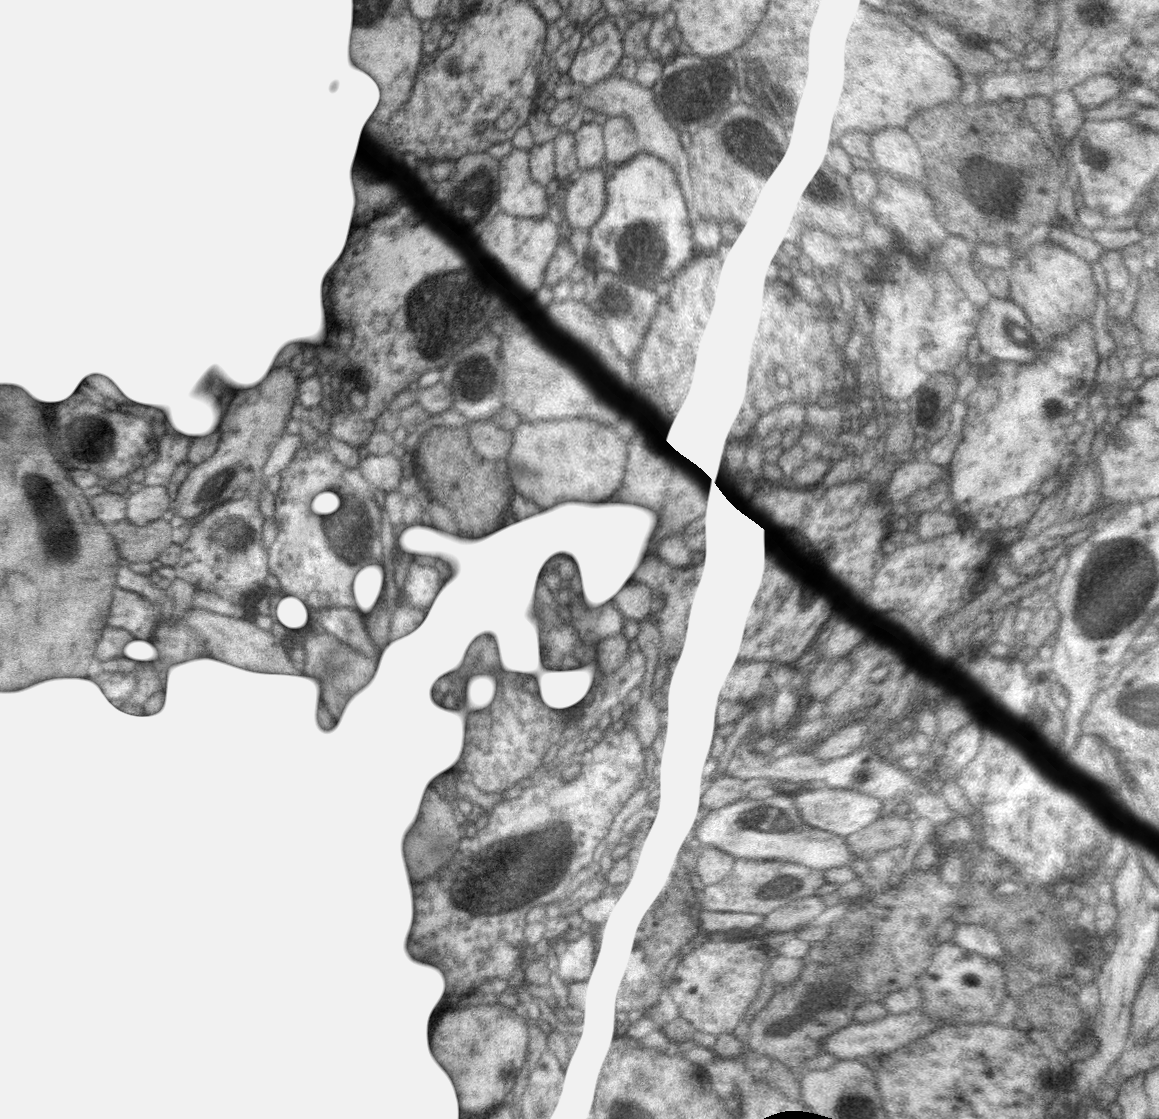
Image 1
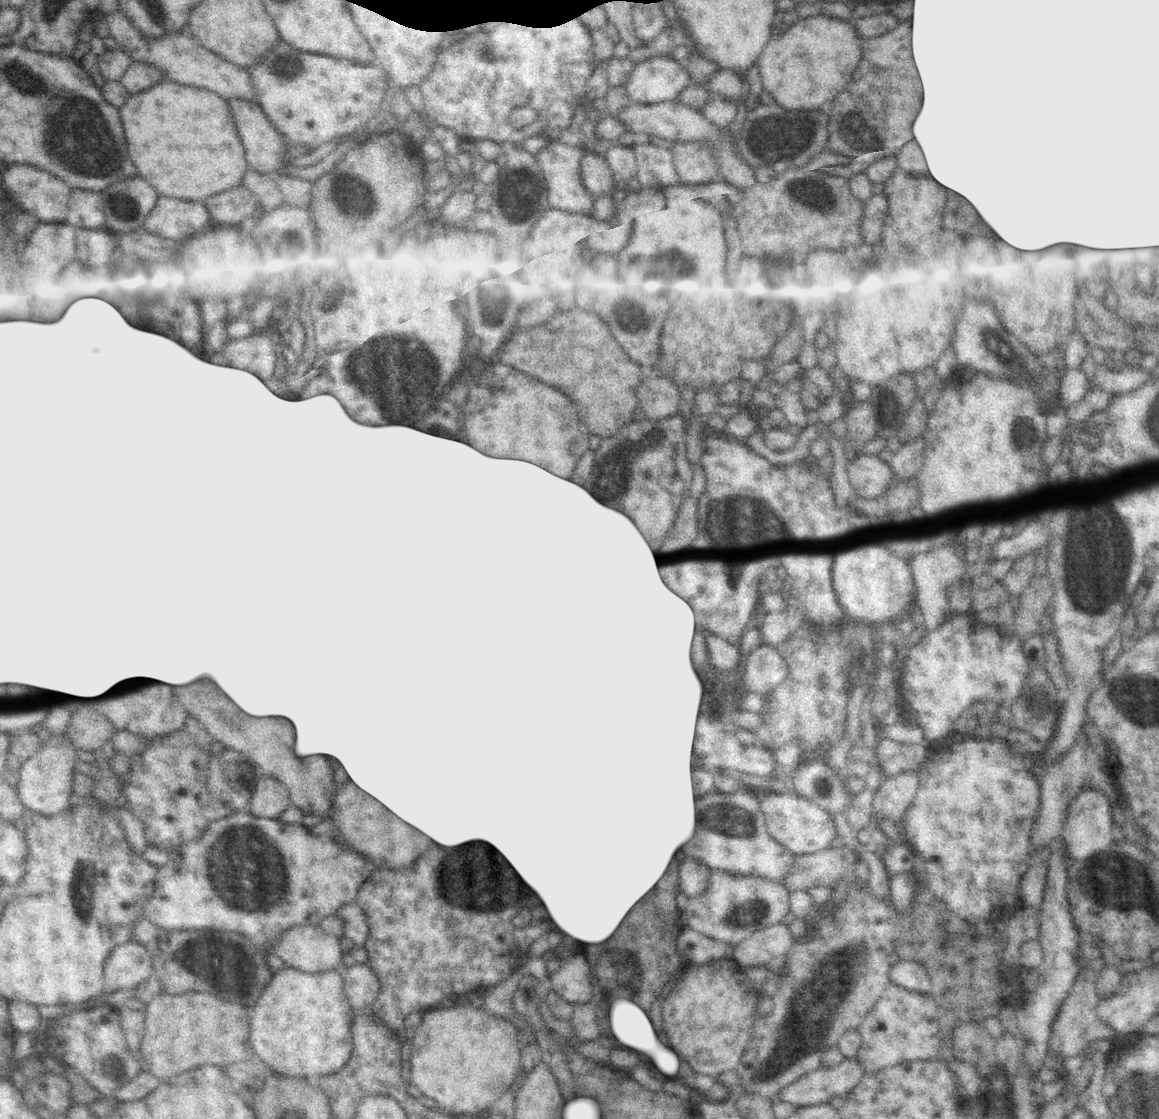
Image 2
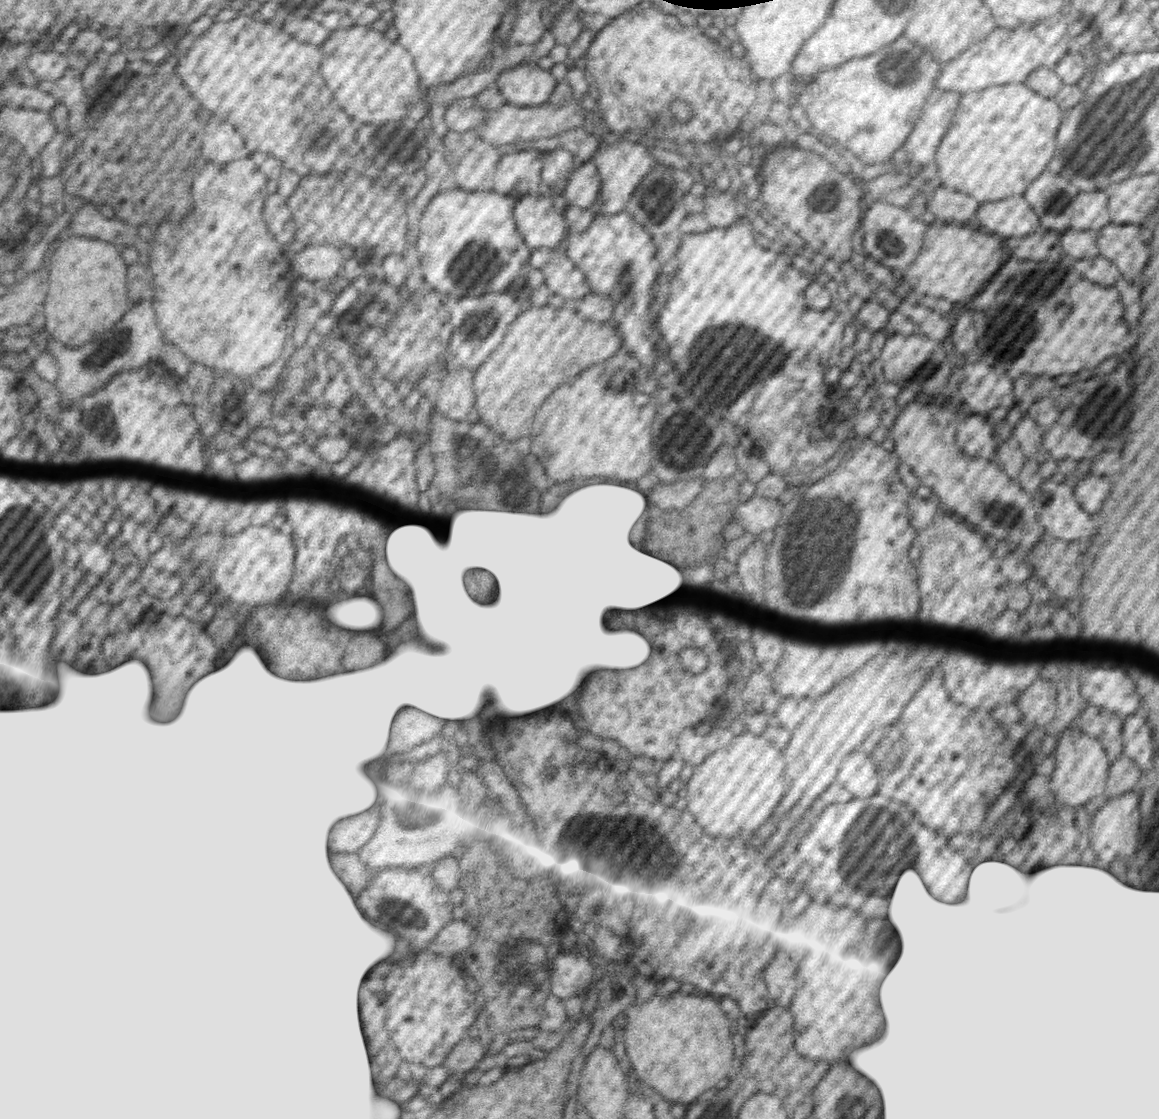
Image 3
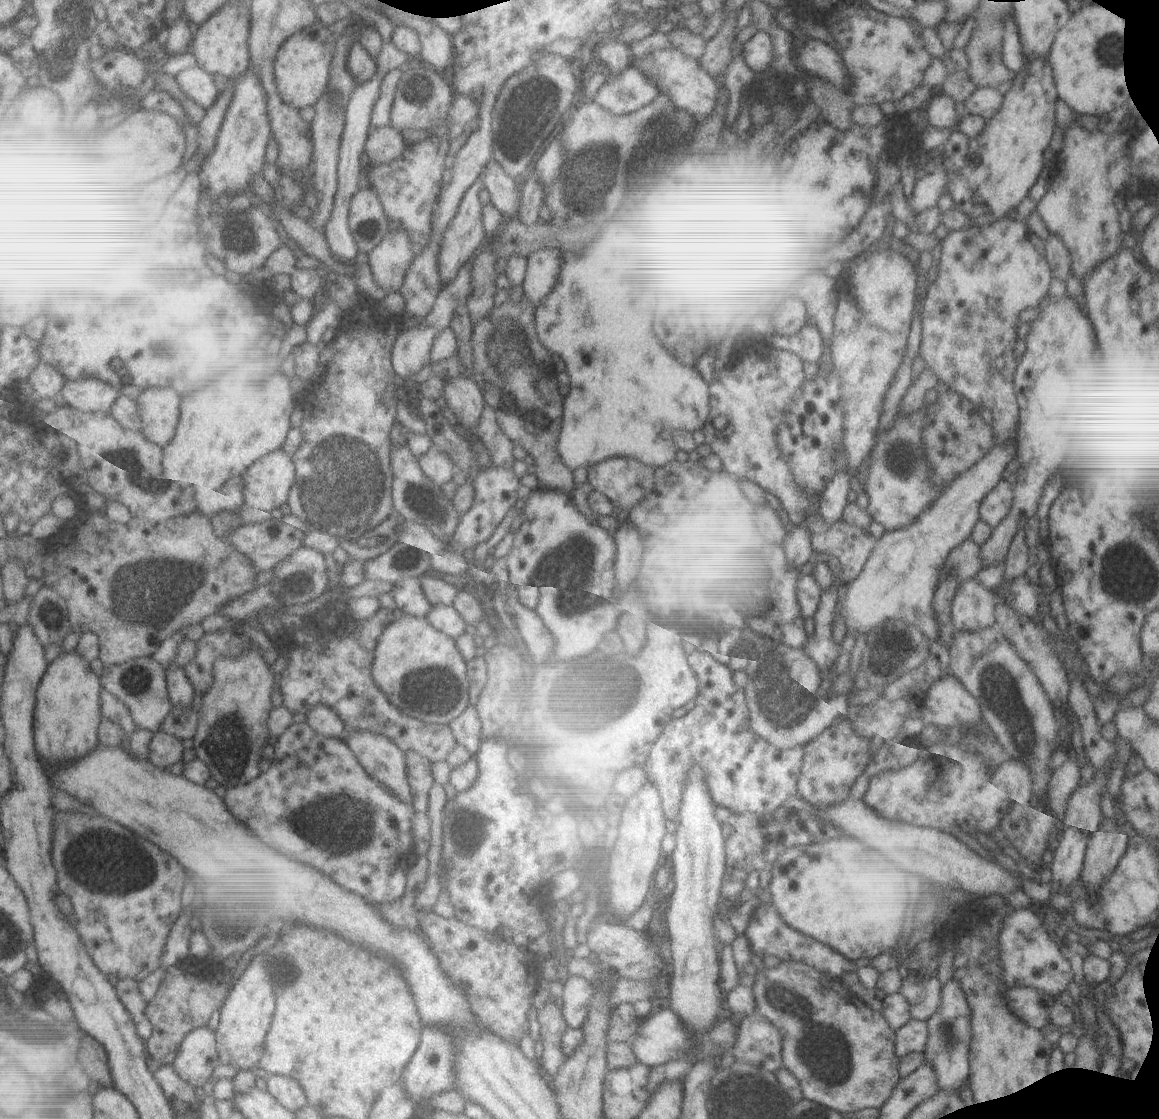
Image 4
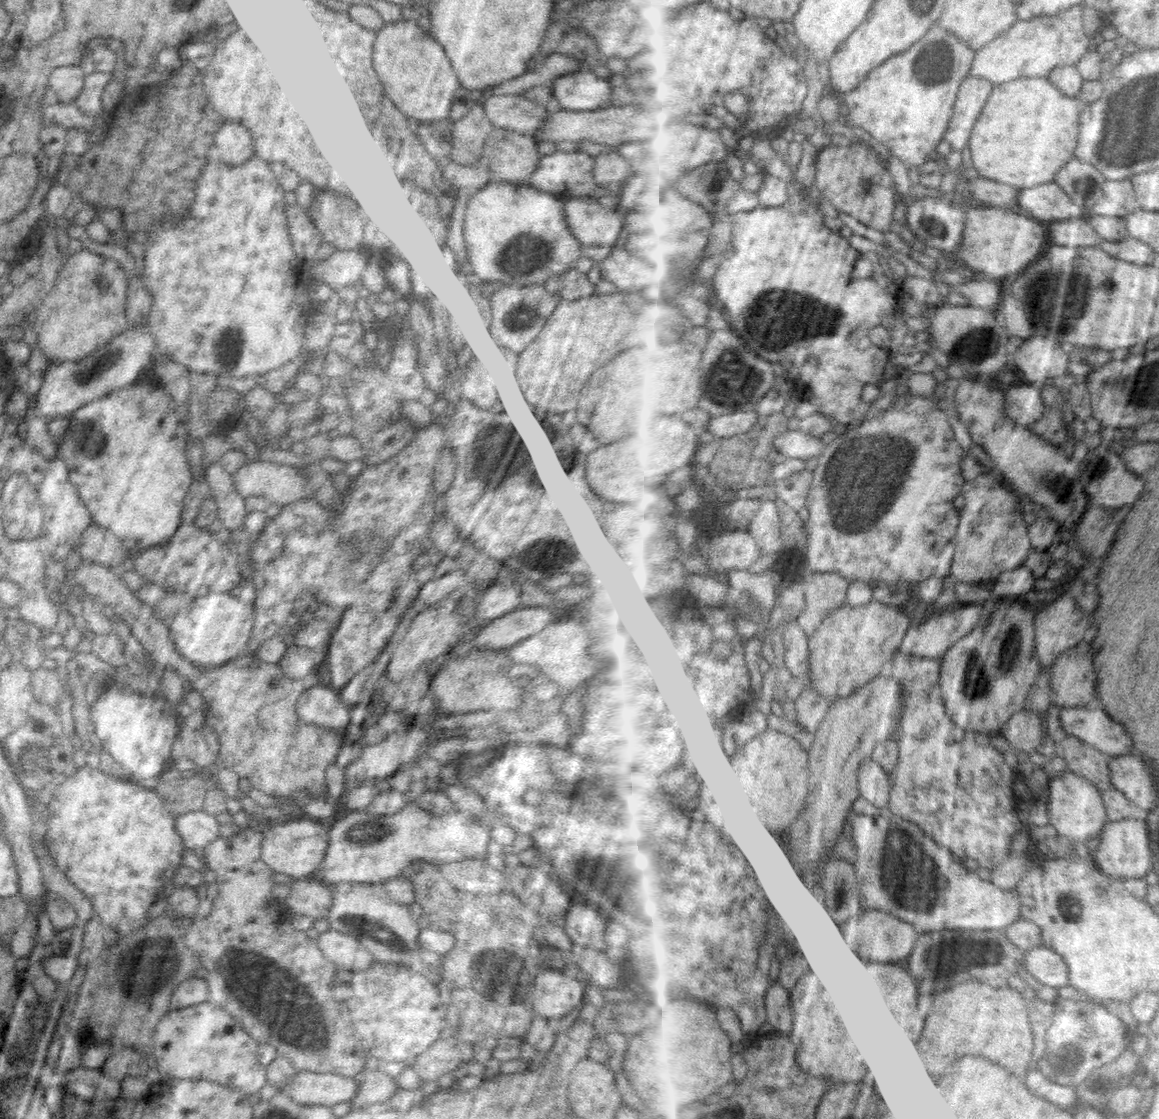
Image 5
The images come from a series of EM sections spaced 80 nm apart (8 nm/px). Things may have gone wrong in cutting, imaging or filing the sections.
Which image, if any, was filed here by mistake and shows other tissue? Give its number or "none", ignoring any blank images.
4

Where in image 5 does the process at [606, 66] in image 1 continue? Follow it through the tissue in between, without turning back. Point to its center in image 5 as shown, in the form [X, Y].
[582, 91]

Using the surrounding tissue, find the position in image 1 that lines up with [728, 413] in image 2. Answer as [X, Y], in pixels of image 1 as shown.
[774, 445]

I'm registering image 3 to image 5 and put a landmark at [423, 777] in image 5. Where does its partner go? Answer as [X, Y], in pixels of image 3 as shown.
[465, 743]

